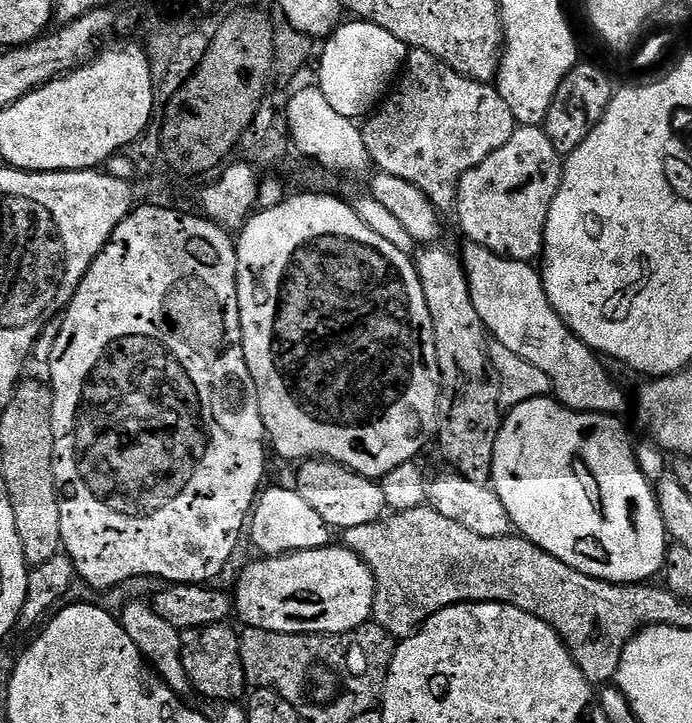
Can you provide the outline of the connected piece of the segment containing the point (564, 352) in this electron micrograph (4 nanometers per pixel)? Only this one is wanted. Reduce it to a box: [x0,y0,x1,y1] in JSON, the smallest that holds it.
[462,242,625,413]

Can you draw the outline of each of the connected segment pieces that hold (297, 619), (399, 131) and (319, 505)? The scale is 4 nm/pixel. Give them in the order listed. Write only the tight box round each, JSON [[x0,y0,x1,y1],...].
[[234,546,376,636],[362,48,518,210],[294,458,385,529]]

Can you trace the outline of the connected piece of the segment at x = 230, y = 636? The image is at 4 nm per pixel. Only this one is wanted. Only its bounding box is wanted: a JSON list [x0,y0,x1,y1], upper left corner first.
[180,623,246,702]

